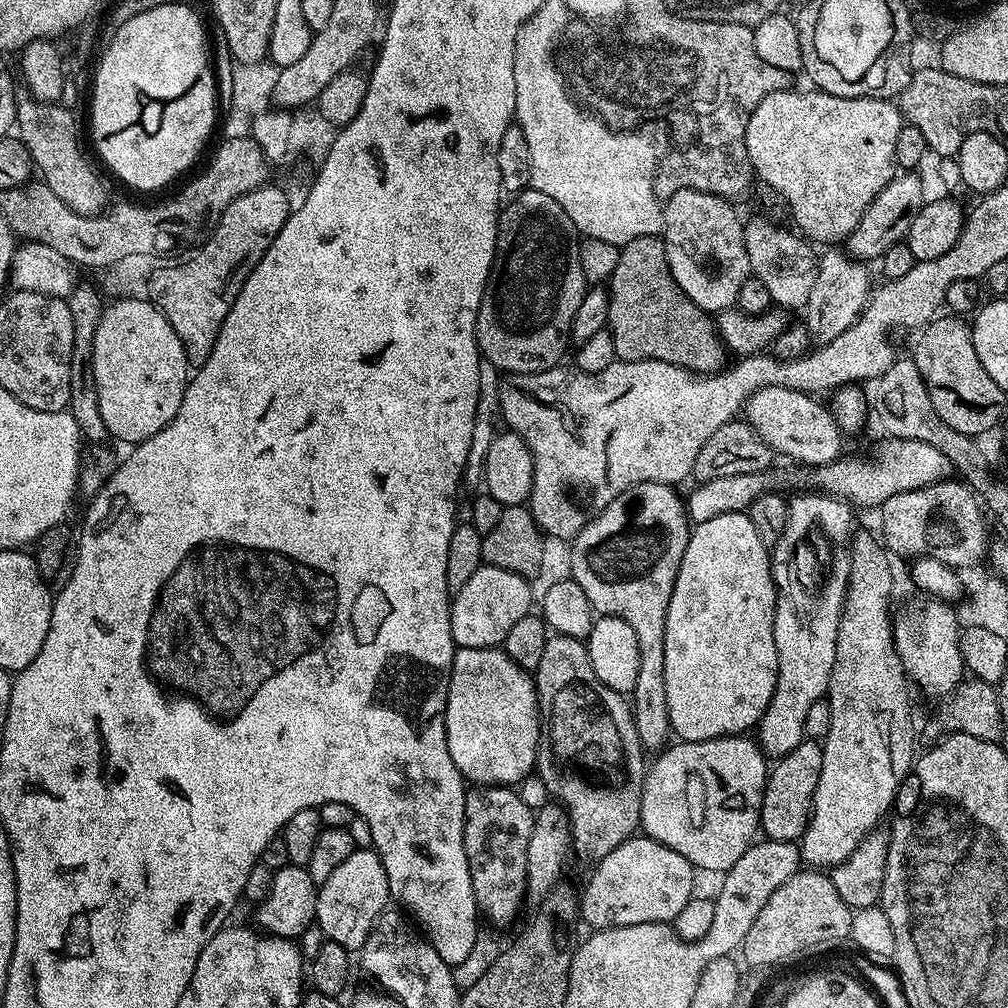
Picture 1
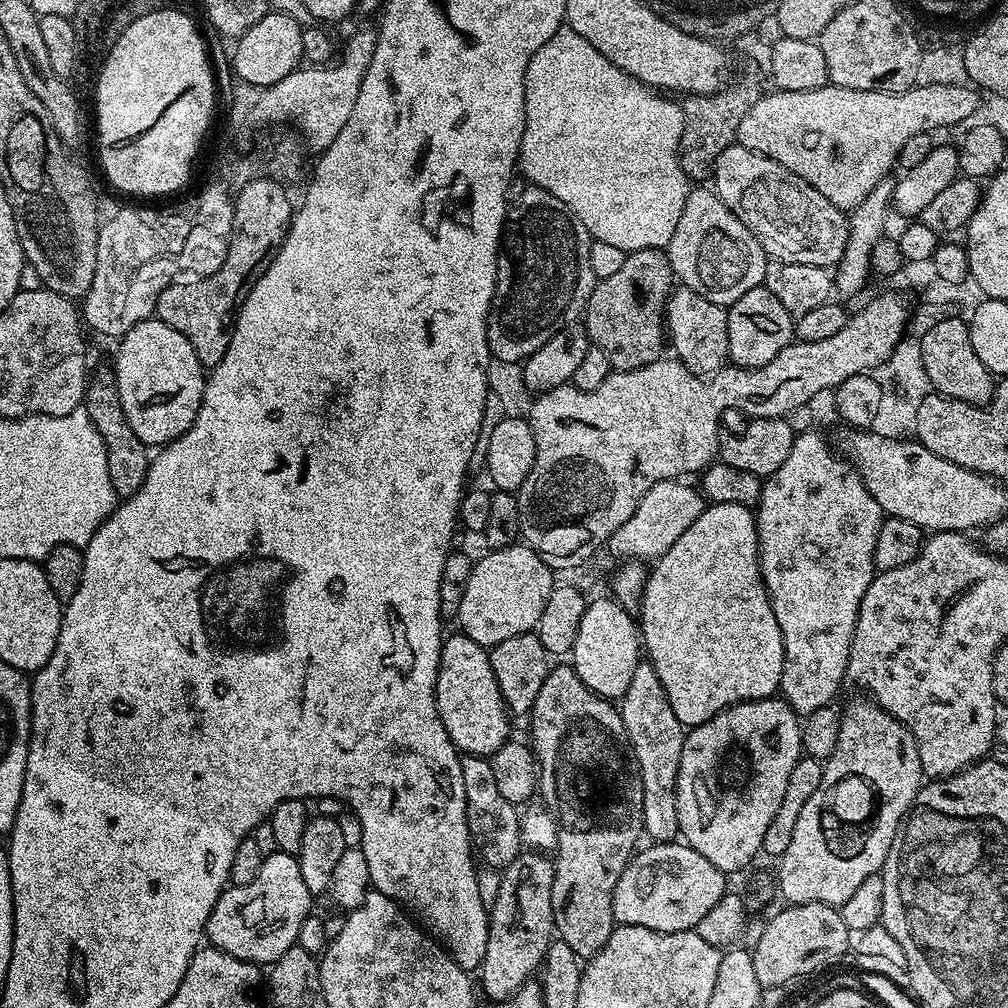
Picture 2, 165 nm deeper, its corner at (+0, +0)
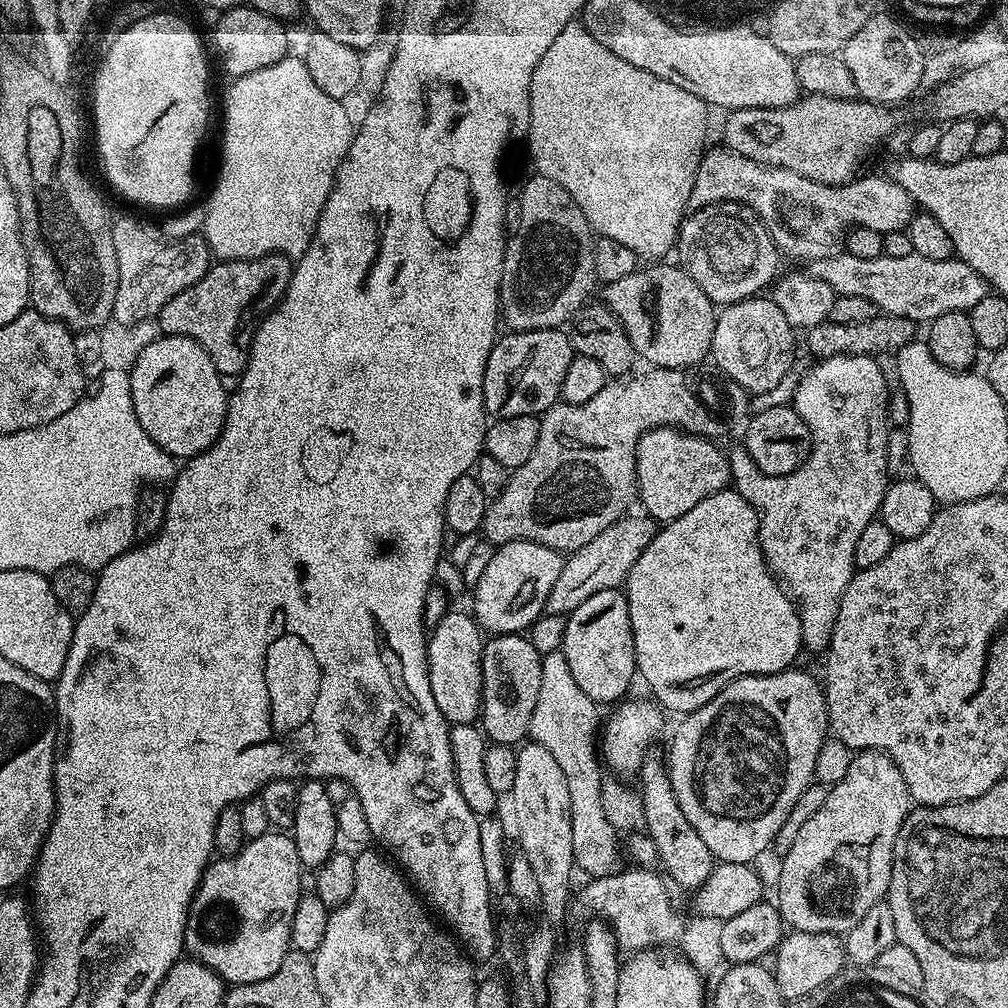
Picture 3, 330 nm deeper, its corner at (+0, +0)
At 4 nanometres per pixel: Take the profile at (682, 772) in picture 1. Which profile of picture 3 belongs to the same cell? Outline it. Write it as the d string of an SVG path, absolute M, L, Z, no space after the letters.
M785 670L769 676L740 676L730 681L715 698L706 702L706 706L687 713L672 736L672 745L668 748L668 756L666 755L666 767L672 789L678 798L678 806L682 806L682 814L686 814L686 822L690 822L694 830L698 830L698 838L702 838L702 842L710 846L713 857L717 861L726 864L752 864L755 856L762 855L764 851L767 853L771 849L772 839L778 834L778 830L782 830L790 810L794 810L794 802L798 802L798 798L802 798L802 794L808 789L808 785L813 783L814 762L818 762L818 752L822 750L824 741L830 736L828 707L821 681L817 677L815 680L808 672L796 671Z

